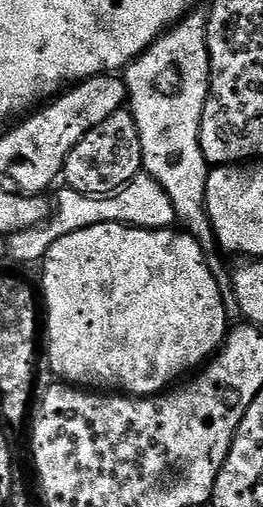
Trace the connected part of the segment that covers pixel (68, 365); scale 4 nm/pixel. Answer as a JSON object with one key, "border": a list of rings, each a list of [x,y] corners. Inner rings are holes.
{"border":[[[101,223],[100,225],[92,225],[88,229],[80,229],[76,233],[68,233],[68,237],[60,237],[60,241],[56,241],[51,245],[45,259],[41,260],[40,263],[40,268],[42,267],[42,291],[40,287],[40,295],[41,298],[42,295],[46,298],[46,307],[44,303],[44,355],[46,351],[47,357],[50,358],[51,369],[58,374],[55,376],[57,376],[59,380],[71,385],[77,385],[82,389],[109,389],[111,392],[121,393],[131,397],[145,397],[147,395],[157,395],[167,390],[171,384],[181,380],[187,373],[201,368],[203,364],[213,356],[214,352],[221,347],[222,342],[226,340],[226,332],[228,330],[228,322],[226,323],[226,303],[222,300],[222,291],[218,288],[218,283],[214,280],[214,271],[206,264],[206,259],[208,259],[207,252],[202,250],[202,246],[199,245],[192,236],[186,234],[186,232],[181,229],[151,229],[149,227],[132,227],[128,223]]]}

